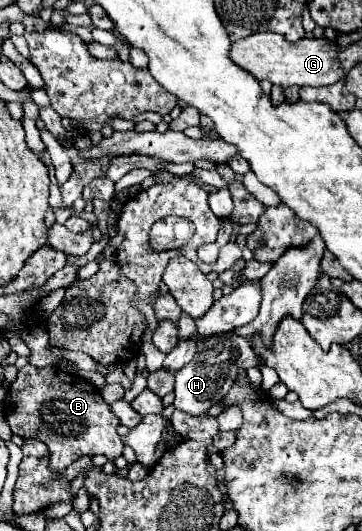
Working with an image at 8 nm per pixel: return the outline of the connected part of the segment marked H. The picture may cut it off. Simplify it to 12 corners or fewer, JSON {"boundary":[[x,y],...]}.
{"boundary":[[234,333],[198,343],[176,373],[174,407],[206,413],[258,365]]}

